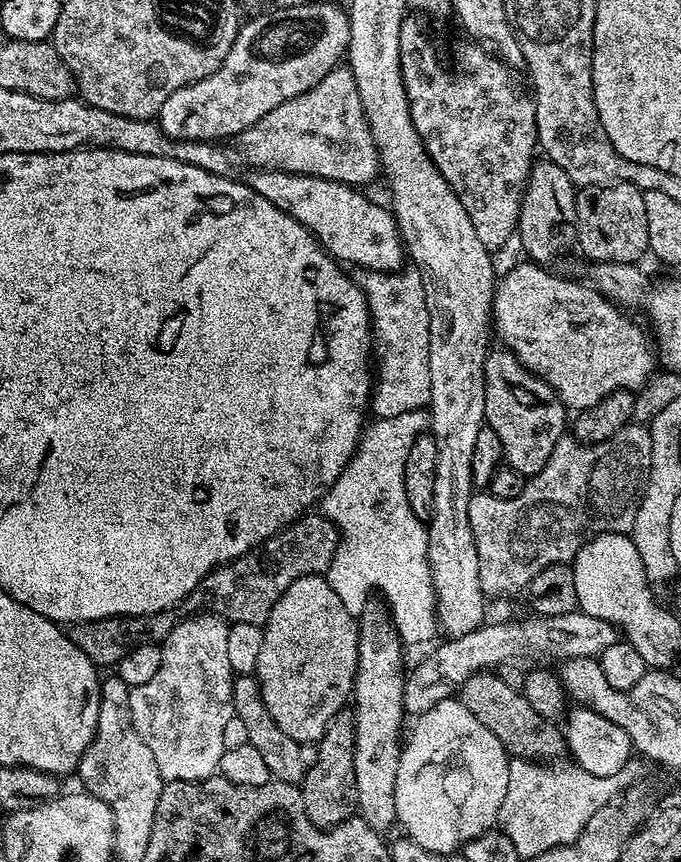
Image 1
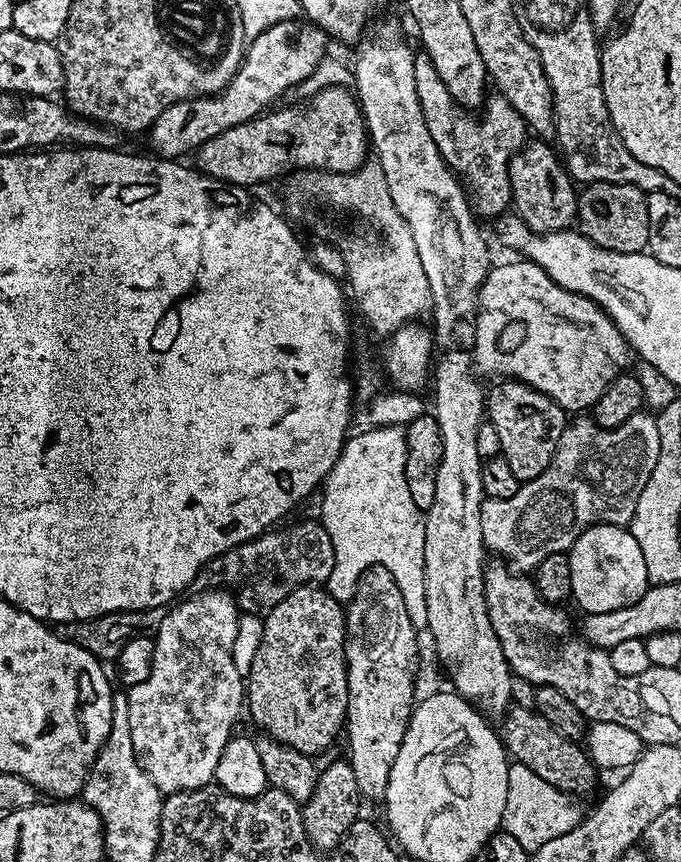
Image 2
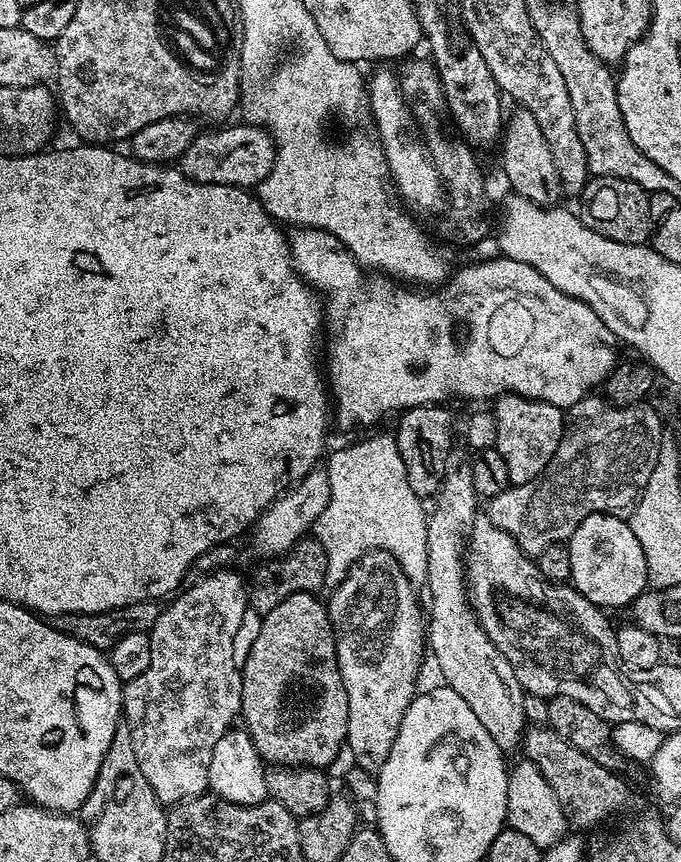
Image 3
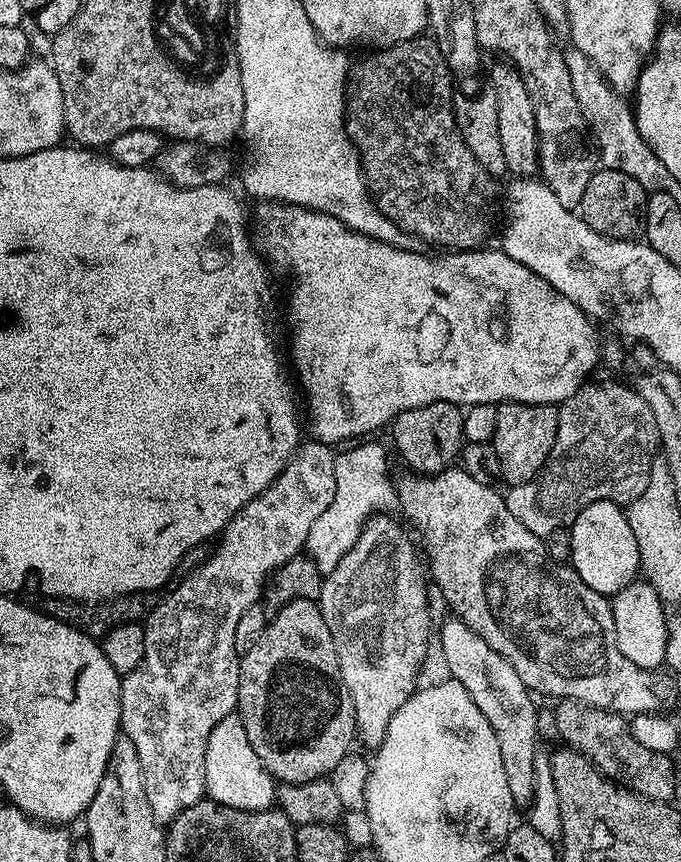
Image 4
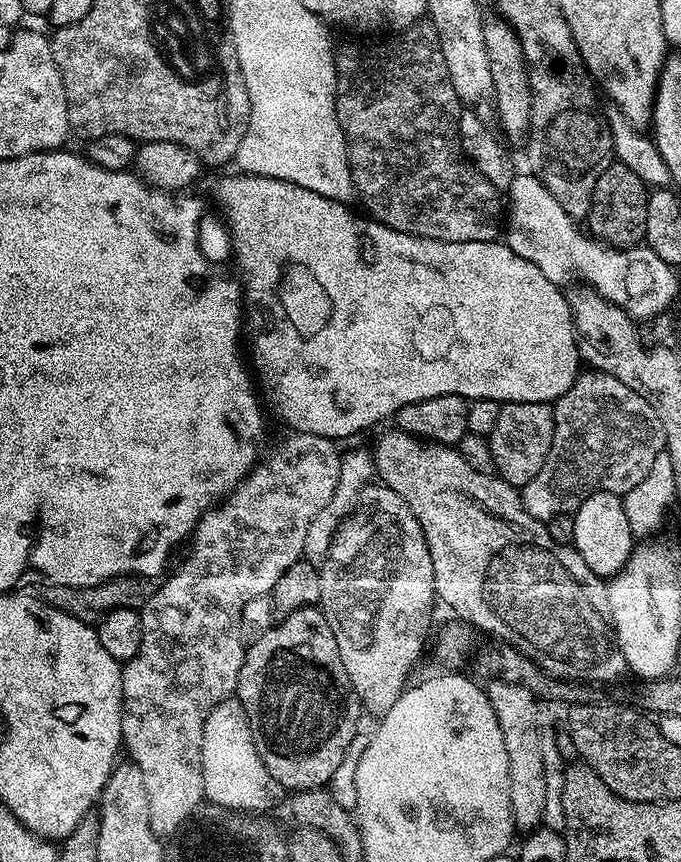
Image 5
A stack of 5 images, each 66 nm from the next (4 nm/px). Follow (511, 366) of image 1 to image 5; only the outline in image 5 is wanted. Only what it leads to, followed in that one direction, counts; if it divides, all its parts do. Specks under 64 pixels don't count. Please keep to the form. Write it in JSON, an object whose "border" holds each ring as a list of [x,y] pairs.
{"border":[[[518,402],[517,404],[505,403],[498,414],[498,422],[494,422],[492,435],[487,437],[489,448],[493,454],[493,466],[500,479],[513,486],[528,484],[542,470],[544,459],[554,447],[556,434],[556,417],[552,404],[539,404],[538,402]]]}

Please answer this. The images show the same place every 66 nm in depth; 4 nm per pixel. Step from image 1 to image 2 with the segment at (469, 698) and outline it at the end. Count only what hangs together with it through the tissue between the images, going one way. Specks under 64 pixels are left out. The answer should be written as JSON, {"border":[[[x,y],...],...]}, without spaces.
{"border":[[[512,706],[503,713],[502,719],[504,747],[515,763],[525,764],[534,770],[534,774],[538,774],[538,778],[569,794],[588,792],[595,786],[598,769],[588,757],[587,751],[581,745],[579,748],[573,737],[563,736],[546,717],[531,708]]]}

